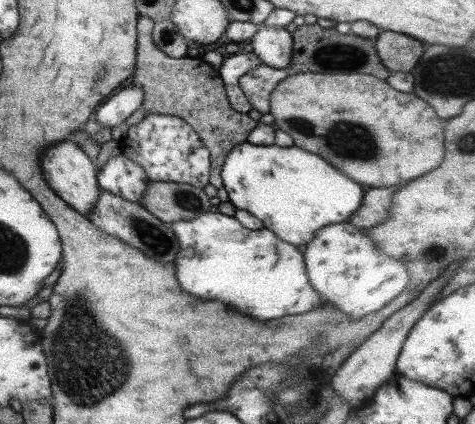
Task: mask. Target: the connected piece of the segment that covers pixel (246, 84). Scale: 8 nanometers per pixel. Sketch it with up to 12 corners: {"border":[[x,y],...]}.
{"border":[[258,63],[238,79],[251,108],[269,112],[273,86],[290,74]]}

